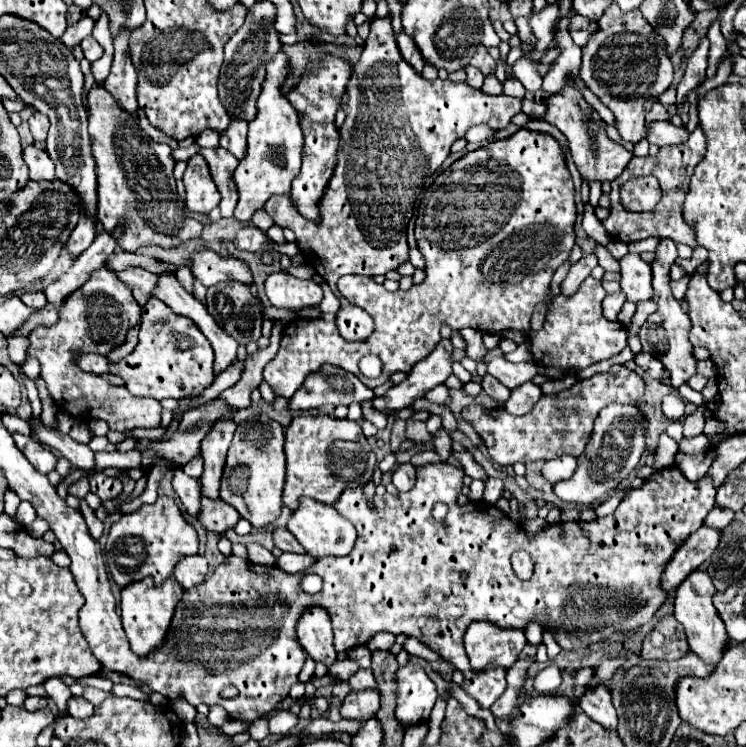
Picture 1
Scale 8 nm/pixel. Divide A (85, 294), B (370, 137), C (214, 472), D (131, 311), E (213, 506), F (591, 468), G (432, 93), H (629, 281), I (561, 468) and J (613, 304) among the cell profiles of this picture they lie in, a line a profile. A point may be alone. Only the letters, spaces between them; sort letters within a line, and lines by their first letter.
A D
B G
C
E
F
H
I
J

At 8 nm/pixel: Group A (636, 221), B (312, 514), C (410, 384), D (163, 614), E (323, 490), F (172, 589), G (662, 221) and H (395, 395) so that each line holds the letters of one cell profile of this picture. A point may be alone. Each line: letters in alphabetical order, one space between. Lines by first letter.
A G
B
C H
D F
E

